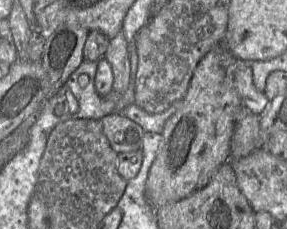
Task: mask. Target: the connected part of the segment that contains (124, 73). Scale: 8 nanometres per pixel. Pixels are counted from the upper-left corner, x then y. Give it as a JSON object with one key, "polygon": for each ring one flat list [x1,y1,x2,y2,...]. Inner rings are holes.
{"polygon":[[120,31,114,38,110,39,104,57,112,67,114,77,113,90,116,93,124,94,130,84,131,65,127,41,123,31]]}

